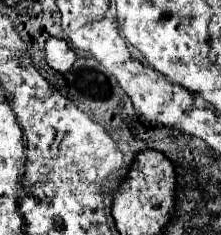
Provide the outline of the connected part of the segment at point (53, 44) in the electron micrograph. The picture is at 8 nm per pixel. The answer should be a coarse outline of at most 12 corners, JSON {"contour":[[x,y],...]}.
{"contour":[[61,38],[45,42],[45,60],[57,72],[67,72],[75,52]]}

